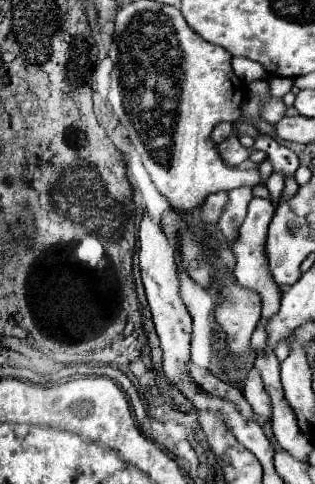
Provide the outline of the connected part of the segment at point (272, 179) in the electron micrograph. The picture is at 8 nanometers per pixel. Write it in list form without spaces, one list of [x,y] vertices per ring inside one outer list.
[[[273,172],[266,182],[266,187],[270,192],[271,202],[274,204],[278,203],[284,189],[284,179],[282,175],[278,174],[278,172]]]

